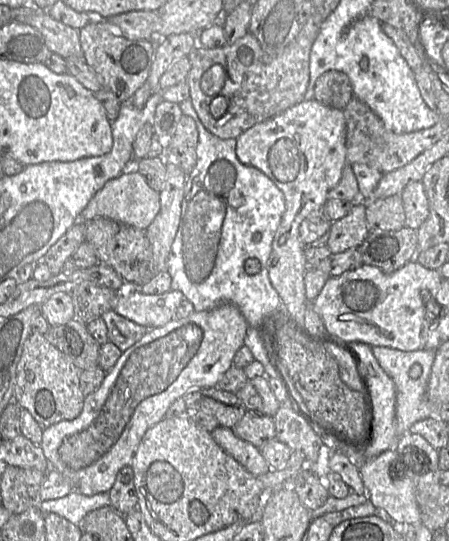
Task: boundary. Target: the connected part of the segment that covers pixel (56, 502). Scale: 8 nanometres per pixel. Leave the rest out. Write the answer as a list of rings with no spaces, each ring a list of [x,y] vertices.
[[[72,491],[64,497],[34,502],[34,504],[37,504],[44,514],[56,513],[71,523],[80,525],[88,512],[110,505],[110,498],[108,493],[87,496],[78,491]]]

